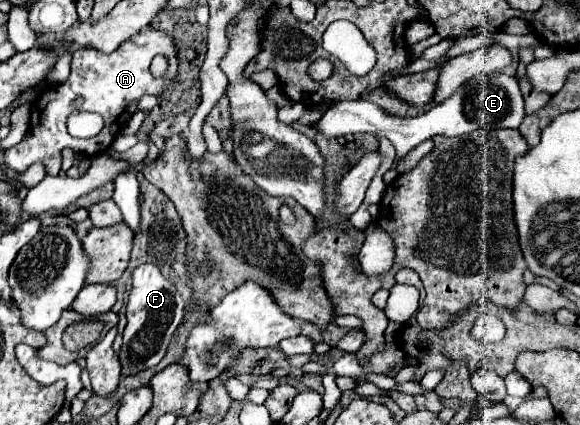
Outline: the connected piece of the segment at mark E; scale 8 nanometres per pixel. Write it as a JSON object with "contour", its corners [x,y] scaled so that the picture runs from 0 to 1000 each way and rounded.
{"contour":[[[857,172],[847,181],[822,181],[795,200],[774,233],[757,242],[753,252],[740,256],[729,271],[719,275],[684,275],[667,266],[660,252],[640,242],[640,238],[591,238],[581,247],[571,247],[564,266],[540,294],[547,313],[560,318],[564,327],[581,327],[591,318],[616,318],[616,313],[647,313],[664,318],[683,353],[686,381],[702,355],[719,346],[722,336],[743,327],[747,318],[771,318],[788,322],[798,313],[812,313],[826,299],[836,304],[891,304],[905,275],[902,261],[902,224],[891,200],[891,186],[871,172]]]}

